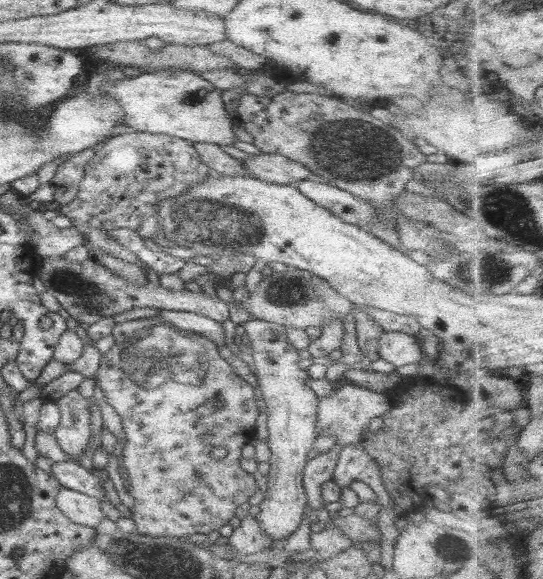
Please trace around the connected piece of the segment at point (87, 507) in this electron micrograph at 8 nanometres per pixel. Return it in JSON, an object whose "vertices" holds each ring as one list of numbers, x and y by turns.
{"vertices":[[61,487,58,490,57,496,55,497,55,502,57,503,58,509,70,520,78,525,85,525,86,527,96,527,100,525,100,521,105,518,102,512,101,501,95,497,90,497,84,493,74,491,71,489,66,489]]}

